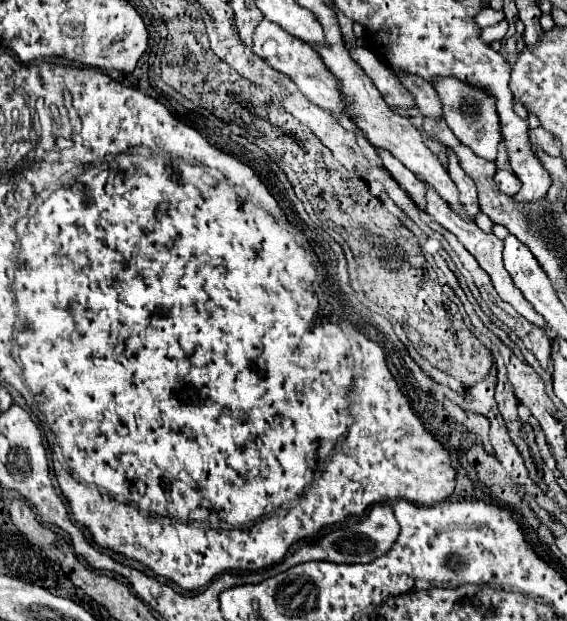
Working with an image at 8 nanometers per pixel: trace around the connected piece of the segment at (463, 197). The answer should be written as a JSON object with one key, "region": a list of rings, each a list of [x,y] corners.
{"region":[[[446,148],[446,156],[448,156],[448,174],[460,190],[460,202],[466,206],[468,214],[474,218],[480,210],[474,180],[470,180],[470,176],[466,176],[466,172],[462,172],[462,166],[458,164],[458,156],[454,156],[454,152],[450,152],[450,148]]]}

